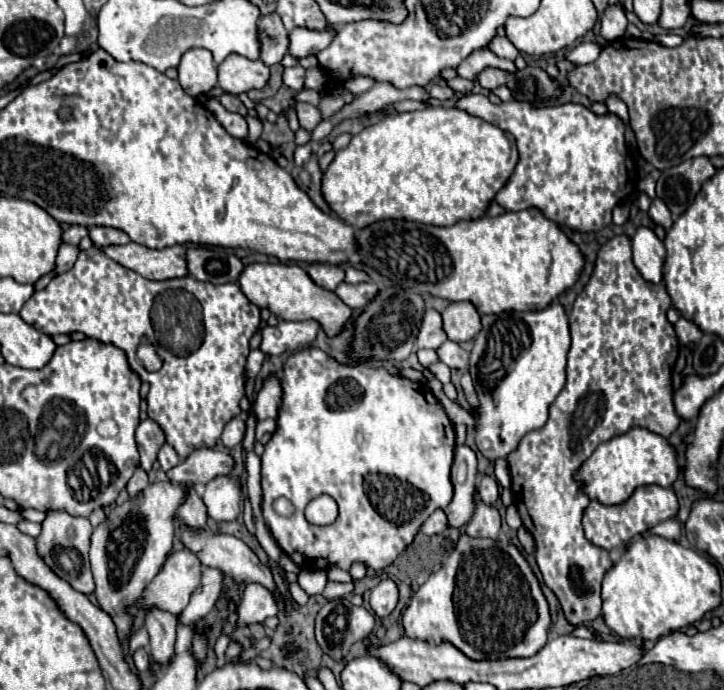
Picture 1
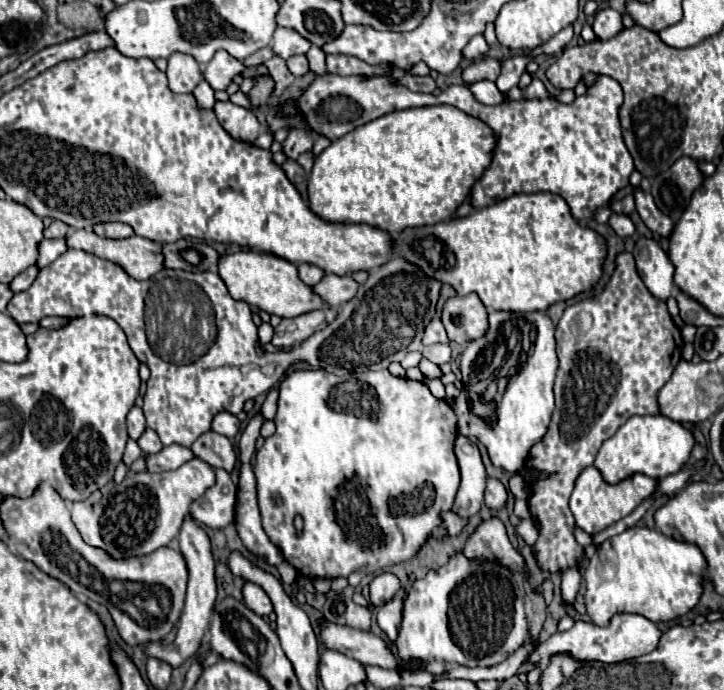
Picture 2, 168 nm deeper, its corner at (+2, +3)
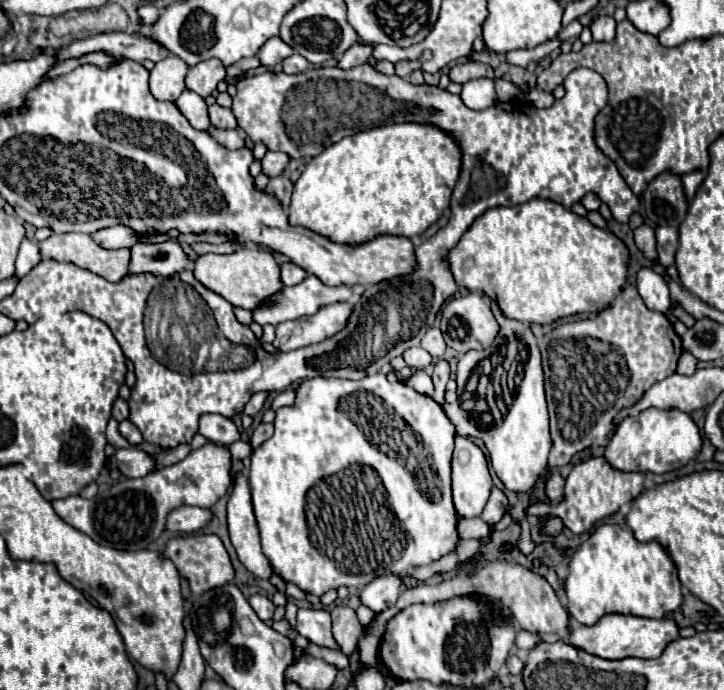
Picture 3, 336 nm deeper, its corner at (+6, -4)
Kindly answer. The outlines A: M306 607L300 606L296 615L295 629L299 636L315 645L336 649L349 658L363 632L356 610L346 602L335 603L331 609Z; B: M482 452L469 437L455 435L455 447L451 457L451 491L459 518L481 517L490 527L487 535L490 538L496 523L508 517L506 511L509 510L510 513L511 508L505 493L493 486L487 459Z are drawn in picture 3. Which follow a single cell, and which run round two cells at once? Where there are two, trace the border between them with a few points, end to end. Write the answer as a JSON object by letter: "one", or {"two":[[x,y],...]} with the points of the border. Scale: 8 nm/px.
{"A":{"two":[[330,609],[330,634],[337,649]]},"B":{"two":[[493,486],[486,501],[479,516]]}}

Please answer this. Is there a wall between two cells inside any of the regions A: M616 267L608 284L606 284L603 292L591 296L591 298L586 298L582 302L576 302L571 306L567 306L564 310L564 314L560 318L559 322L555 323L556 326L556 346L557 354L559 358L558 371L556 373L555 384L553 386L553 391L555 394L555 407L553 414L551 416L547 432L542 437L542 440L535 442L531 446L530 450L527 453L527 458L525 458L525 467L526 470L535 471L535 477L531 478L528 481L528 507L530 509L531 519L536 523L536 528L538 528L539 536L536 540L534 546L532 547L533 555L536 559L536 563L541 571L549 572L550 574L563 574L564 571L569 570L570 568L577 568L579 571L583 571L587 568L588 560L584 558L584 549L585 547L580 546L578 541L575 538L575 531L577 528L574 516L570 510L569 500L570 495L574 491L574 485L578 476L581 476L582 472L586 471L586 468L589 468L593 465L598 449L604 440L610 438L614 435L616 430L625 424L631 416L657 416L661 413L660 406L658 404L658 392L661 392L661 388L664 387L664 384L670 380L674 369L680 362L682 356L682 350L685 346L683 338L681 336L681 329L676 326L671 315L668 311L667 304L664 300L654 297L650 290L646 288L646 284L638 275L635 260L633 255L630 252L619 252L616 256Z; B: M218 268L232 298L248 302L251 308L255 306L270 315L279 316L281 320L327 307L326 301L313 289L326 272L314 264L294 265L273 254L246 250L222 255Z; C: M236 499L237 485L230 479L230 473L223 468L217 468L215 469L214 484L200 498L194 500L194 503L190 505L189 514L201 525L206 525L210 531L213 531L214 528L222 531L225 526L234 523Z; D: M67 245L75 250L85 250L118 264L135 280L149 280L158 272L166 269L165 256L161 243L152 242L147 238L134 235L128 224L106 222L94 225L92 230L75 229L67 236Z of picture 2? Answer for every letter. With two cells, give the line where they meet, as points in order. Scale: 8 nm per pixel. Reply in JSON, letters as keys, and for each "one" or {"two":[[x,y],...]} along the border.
{"A":"one","B":{"two":[[297,265],[296,269],[299,277],[312,287]]},"C":"one","D":{"two":[[91,230],[98,235],[110,238],[122,238],[133,235]]}}

